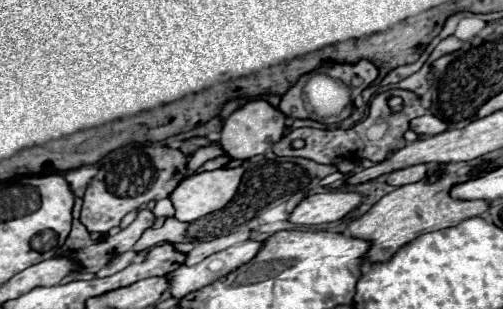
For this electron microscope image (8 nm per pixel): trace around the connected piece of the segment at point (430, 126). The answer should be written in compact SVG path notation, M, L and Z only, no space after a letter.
M425 114L425 116L413 118L413 120L409 122L409 128L411 128L413 132L417 132L417 134L421 132L421 134L427 134L427 136L435 136L435 134L447 130L447 126L443 124L443 120L435 118L433 114Z

